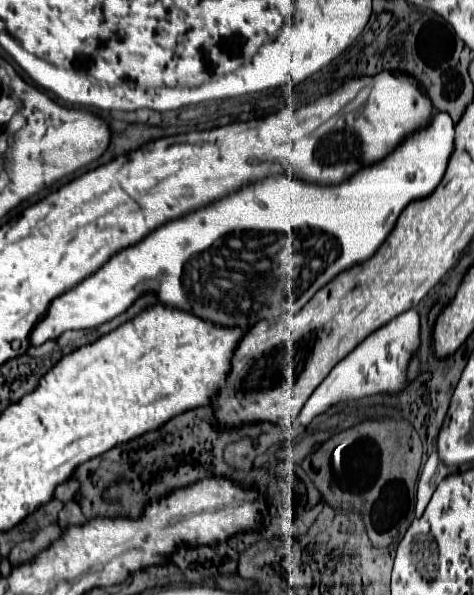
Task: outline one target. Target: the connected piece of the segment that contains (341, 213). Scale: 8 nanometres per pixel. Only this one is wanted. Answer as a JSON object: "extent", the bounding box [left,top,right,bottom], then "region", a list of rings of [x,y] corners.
{"extent":[30,113,454,345],"region":[[[436,113],[432,117],[432,123],[422,129],[422,133],[414,133],[414,137],[408,137],[406,141],[402,141],[402,145],[398,149],[394,149],[394,153],[390,157],[386,157],[386,161],[374,165],[374,169],[362,169],[362,173],[358,173],[358,177],[350,177],[350,181],[346,181],[346,185],[336,185],[334,189],[322,189],[320,185],[306,185],[304,181],[298,181],[296,177],[286,177],[286,173],[282,173],[282,177],[270,177],[266,181],[258,181],[254,185],[246,185],[244,189],[240,189],[238,193],[232,193],[212,205],[206,205],[178,221],[170,221],[166,225],[162,225],[160,229],[156,229],[154,233],[150,233],[150,237],[144,237],[138,245],[130,247],[130,249],[124,249],[122,253],[116,253],[98,273],[92,273],[90,277],[86,277],[86,281],[78,283],[74,289],[66,291],[62,297],[56,297],[46,313],[46,317],[34,327],[32,335],[30,335],[30,343],[32,345],[42,345],[44,341],[48,339],[58,339],[64,331],[68,329],[90,329],[90,327],[98,327],[118,315],[124,313],[124,307],[130,307],[134,303],[134,287],[144,283],[144,281],[158,281],[158,301],[162,305],[170,305],[174,309],[180,309],[180,311],[186,311],[186,313],[192,313],[212,325],[220,325],[220,327],[252,327],[256,325],[258,321],[262,319],[272,319],[272,317],[278,317],[282,313],[298,313],[310,299],[312,295],[322,289],[324,285],[328,285],[338,273],[358,265],[358,263],[364,263],[366,259],[370,259],[378,247],[384,243],[384,239],[390,235],[390,231],[394,229],[396,225],[396,219],[398,215],[402,213],[402,209],[410,203],[410,201],[418,201],[418,199],[426,199],[434,193],[436,185],[442,181],[444,173],[446,173],[446,167],[448,167],[448,161],[450,161],[450,155],[454,151],[454,121],[450,119],[448,113]]]}

